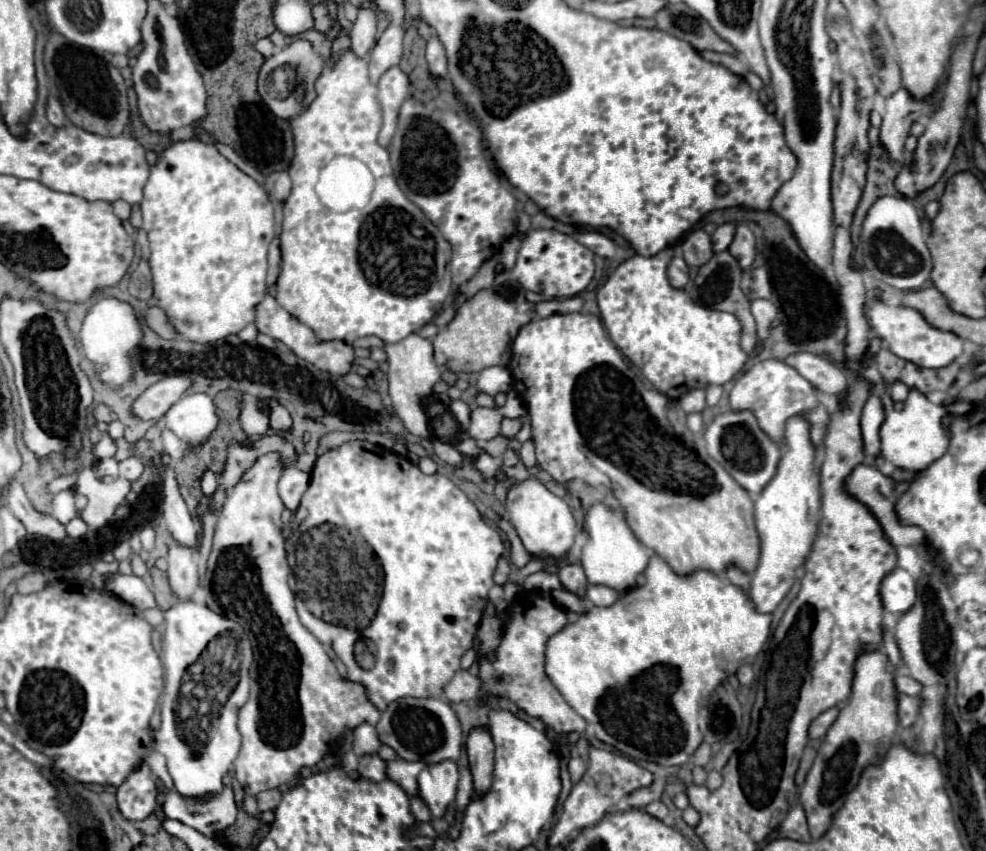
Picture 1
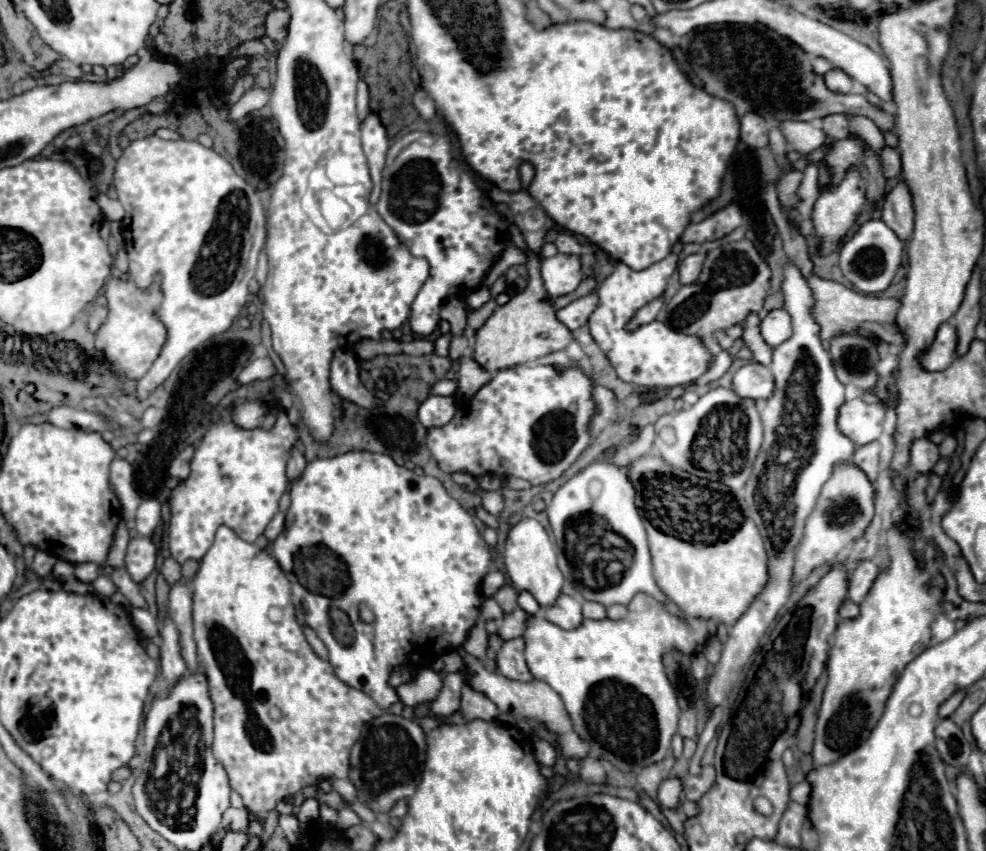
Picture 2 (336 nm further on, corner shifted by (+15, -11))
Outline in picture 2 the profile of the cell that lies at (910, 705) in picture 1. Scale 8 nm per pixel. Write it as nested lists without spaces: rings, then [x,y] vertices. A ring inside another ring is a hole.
[[[958,690],[956,694],[952,694],[942,706],[940,706],[940,710],[938,710],[938,716],[940,718],[946,718],[946,716],[950,716],[958,706],[960,706],[960,702],[962,702],[962,698],[964,698],[964,690]]]

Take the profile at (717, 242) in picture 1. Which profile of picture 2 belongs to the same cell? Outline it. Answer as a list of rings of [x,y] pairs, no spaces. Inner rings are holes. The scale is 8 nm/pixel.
[[[690,254],[680,262],[678,272],[680,272],[682,284],[692,284],[696,280],[696,276],[700,274],[700,268],[704,264],[704,258],[706,258],[704,254]]]

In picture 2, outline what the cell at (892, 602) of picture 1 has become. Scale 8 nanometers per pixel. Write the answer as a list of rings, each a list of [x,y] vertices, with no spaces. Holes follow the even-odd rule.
[[[870,560],[858,562],[858,566],[848,576],[848,598],[854,604],[860,604],[864,600],[864,596],[870,592],[878,574],[880,574],[880,568],[874,562],[870,562]]]

